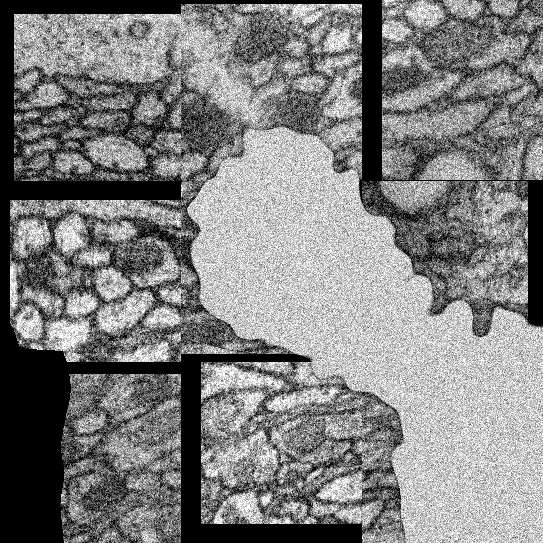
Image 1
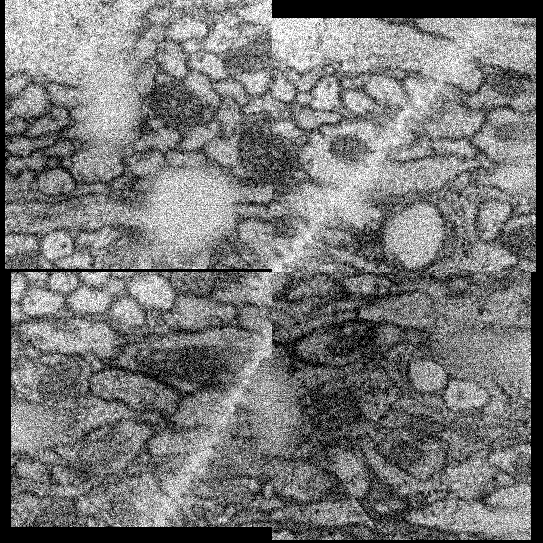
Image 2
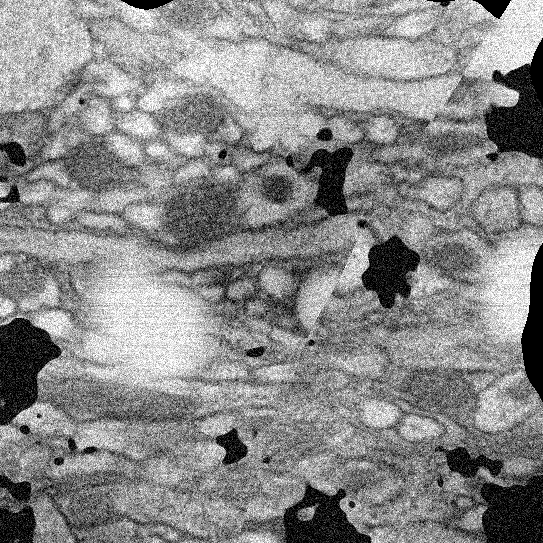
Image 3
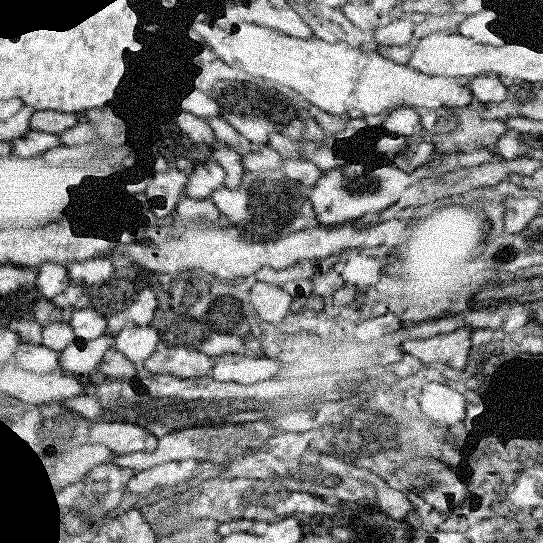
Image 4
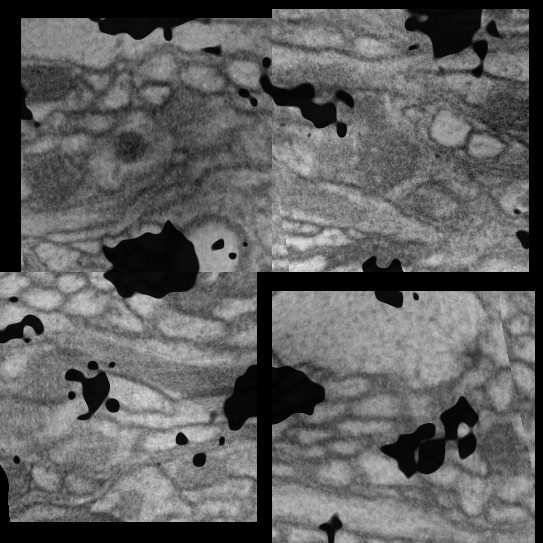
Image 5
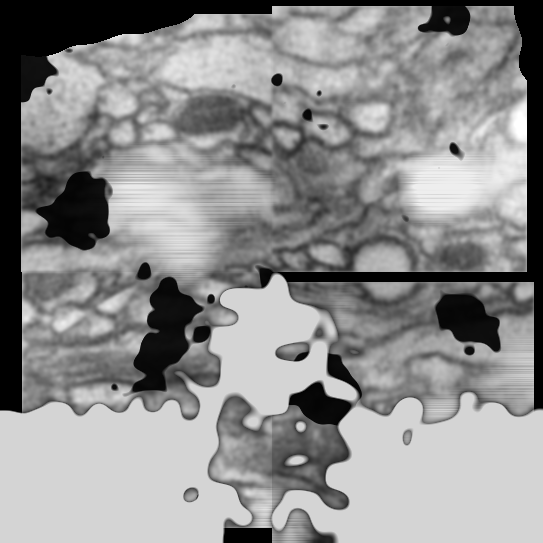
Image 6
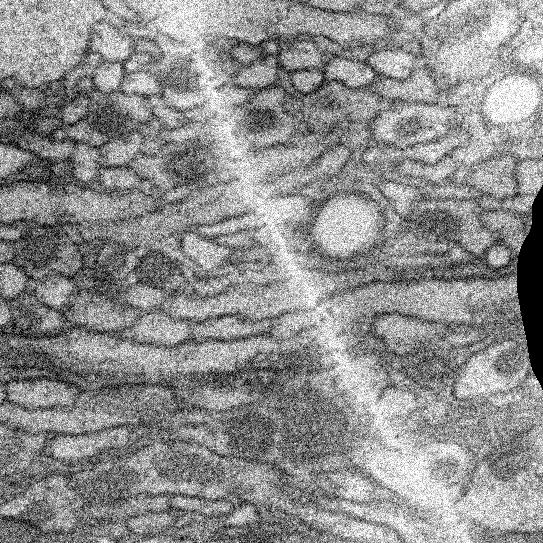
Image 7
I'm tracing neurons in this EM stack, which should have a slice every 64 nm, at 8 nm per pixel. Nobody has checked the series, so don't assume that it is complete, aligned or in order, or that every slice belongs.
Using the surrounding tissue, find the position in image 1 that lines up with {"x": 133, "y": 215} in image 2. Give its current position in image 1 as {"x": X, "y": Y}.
{"x": 148, "y": 213}

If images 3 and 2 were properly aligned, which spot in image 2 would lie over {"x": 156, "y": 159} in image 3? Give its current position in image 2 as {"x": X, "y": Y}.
{"x": 222, "y": 96}

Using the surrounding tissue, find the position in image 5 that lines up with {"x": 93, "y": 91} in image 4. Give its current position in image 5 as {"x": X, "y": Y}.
{"x": 409, "y": 359}

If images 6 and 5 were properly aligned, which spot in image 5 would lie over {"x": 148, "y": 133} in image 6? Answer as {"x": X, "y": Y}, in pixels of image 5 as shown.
{"x": 518, "y": 348}

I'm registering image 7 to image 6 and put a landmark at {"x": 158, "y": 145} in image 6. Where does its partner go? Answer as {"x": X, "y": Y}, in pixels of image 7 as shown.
{"x": 140, "y": 98}

